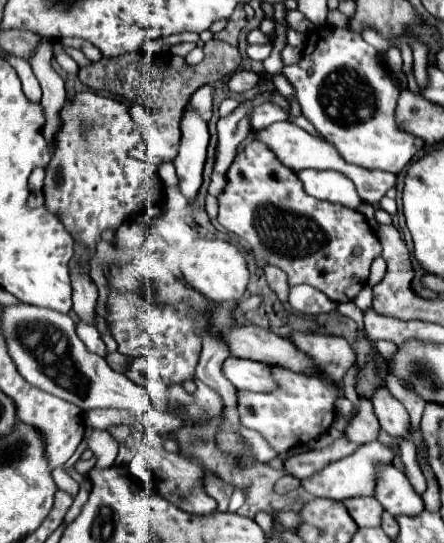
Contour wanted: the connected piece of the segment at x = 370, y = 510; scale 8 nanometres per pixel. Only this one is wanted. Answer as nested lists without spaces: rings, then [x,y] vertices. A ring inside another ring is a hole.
[[[363,497],[345,499],[343,503],[359,527],[379,527],[381,525],[383,507],[375,497],[371,497],[371,499],[363,499]]]

